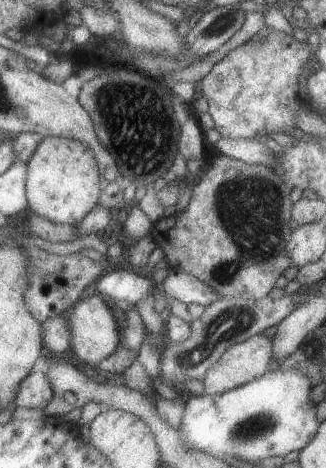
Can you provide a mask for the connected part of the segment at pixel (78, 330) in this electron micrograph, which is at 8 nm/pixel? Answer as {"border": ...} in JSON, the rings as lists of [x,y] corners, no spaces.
{"border":[[[100,294],[83,297],[74,306],[69,326],[71,327],[71,349],[77,359],[83,361],[85,365],[96,366],[105,357],[122,352],[116,317]]]}

